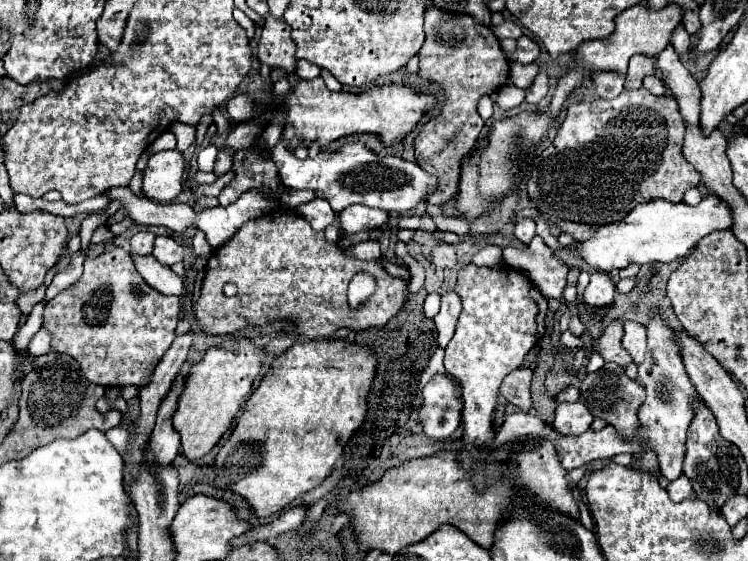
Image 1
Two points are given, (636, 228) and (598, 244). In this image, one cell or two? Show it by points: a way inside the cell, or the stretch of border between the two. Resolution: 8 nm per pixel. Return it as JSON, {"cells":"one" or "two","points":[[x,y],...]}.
{"cells":"one","points":[[617,239]]}

